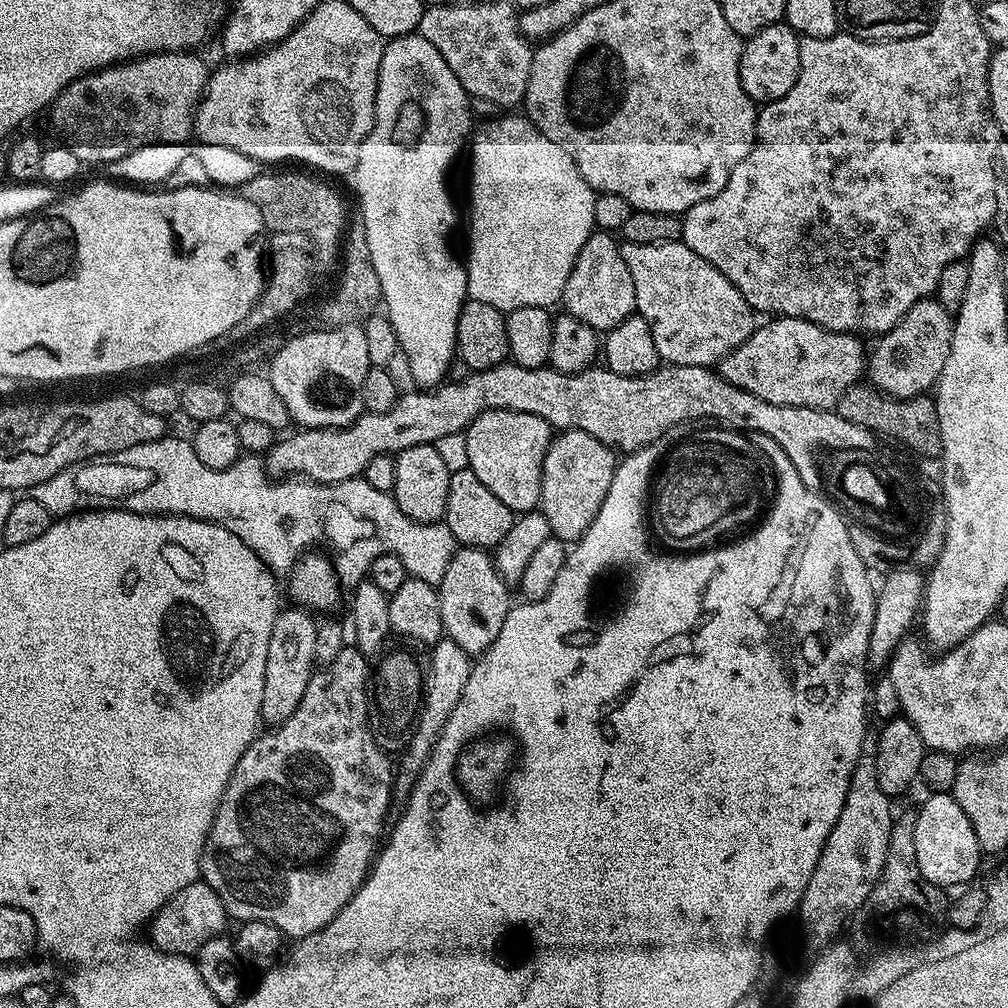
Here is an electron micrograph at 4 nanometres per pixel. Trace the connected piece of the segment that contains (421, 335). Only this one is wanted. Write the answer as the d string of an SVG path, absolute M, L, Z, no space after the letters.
M418 34L410 36L393 36L385 43L382 62L378 70L378 90L376 91L376 117L372 123L372 129L367 138L362 142L362 150L358 150L358 162L350 179L356 183L356 196L360 199L359 219L364 221L366 226L366 244L370 246L370 262L374 266L374 274L378 274L380 283L380 295L382 297L383 311L390 318L394 326L394 334L398 334L402 360L408 363L408 372L412 375L412 380L417 389L431 390L443 383L451 366L452 360L457 359L456 351L456 331L458 330L458 318L462 306L469 299L468 295L468 273L465 265L456 261L456 256L452 253L452 231L456 228L456 204L452 201L452 196L448 193L448 171L452 168L452 163L456 160L456 155L460 151L465 151L466 141L473 135L474 123L472 124L472 104L468 91L458 82L454 70L446 66L446 58L426 42Z

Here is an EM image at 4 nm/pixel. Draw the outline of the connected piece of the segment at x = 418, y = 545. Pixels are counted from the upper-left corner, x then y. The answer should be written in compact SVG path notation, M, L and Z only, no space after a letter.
M173 434L165 435L162 440L130 446L130 450L112 452L109 456L98 456L95 460L86 460L75 464L54 478L46 478L38 487L31 489L31 499L42 502L54 518L73 516L76 512L99 510L102 508L120 508L123 512L140 512L144 516L189 516L195 520L209 520L212 524L230 530L262 562L272 575L284 578L289 575L300 557L305 555L319 540L328 543L327 551L334 561L337 573L367 573L371 564L380 555L396 555L402 560L407 575L433 586L442 582L446 566L458 547L454 534L442 522L419 524L414 522L396 505L395 498L382 490L374 490L363 478L338 482L337 484L319 484L303 478L276 478L268 475L265 461L256 454L244 454L226 470L210 470L202 466L198 454L194 454L187 439L179 440Z

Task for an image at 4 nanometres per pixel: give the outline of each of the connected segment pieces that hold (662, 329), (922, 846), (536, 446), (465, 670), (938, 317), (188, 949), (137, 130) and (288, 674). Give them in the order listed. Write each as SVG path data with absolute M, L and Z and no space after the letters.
M680 240L665 244L620 244L622 262L626 262L626 270L630 270L630 278L634 278L634 294L636 295L636 312L650 326L650 334L654 334L654 347L658 350L664 364L678 366L702 366L712 368L719 365L726 354L730 354L742 342L746 342L758 327L754 309L748 305L746 298L706 258L698 258L690 246Z
M951 792L931 793L927 798L920 813L914 816L914 854L918 854L918 870L922 870L922 878L940 888L956 890L975 881L972 879L982 859L978 838L974 838L974 826L970 826L970 818L962 814L962 806L958 806Z
M489 408L472 420L462 439L467 468L512 512L531 512L539 505L542 466L554 439L552 425L534 414Z
M441 638L441 640L438 641L437 644L431 645L430 652L432 652L432 657L429 658L428 664L426 660L426 675L424 678L424 694L423 694L422 703L420 706L420 715L417 716L415 719L414 727L408 738L408 743L404 746L402 750L402 755L404 755L404 757L401 758L400 764L398 760L398 767L395 769L395 772L394 772L394 796L395 796L395 799L397 801L400 800L400 802L407 801L408 795L412 793L412 787L416 785L416 780L417 778L420 777L420 771L422 771L422 769L426 766L426 762L430 758L430 754L434 750L434 746L438 742L438 738L442 734L442 730L444 729L444 727L446 726L446 722L450 718L450 714L454 714L454 706L458 706L458 698L462 698L462 690L466 690L466 682L468 681L468 679L470 678L470 674L472 673L472 666L474 663L473 657L468 656L466 654L466 650L462 650L462 646L458 646L458 642L454 642L453 640L449 640L447 638Z
M925 298L917 302L914 306L910 306L910 310L907 312L905 316L901 318L891 328L890 331L883 333L879 337L880 340L876 344L876 349L871 349L870 355L867 357L866 360L866 376L867 379L870 381L872 387L879 388L880 391L884 392L888 396L894 396L897 400L908 400L911 396L922 396L925 395L929 390L935 389L936 382L939 380L940 375L942 374L942 366L946 366L946 358L950 358L950 342L952 341L952 325L954 323L954 316L951 311L944 309L939 301L935 298Z
M203 879L195 880L190 886L178 890L170 902L161 906L150 921L152 936L150 942L164 952L191 957L199 948L206 946L210 938L225 935L224 927L230 924L228 912L224 909L222 898Z
M181 50L178 52L156 52L148 53L145 56L133 58L124 61L121 64L114 64L108 68L100 68L97 72L87 72L82 78L78 78L74 82L70 82L70 86L66 86L58 94L58 98L52 101L50 107L47 109L46 117L52 123L52 128L61 136L63 143L67 147L74 150L81 163L87 164L101 164L107 166L110 163L124 158L124 156L138 150L144 146L156 143L185 143L194 132L195 123L195 109L199 104L200 97L203 96L204 88L208 82L210 75L210 68L207 68L205 62L198 56L197 53Z
M299 606L281 607L276 616L270 646L266 646L266 678L262 682L260 718L265 725L275 726L286 722L286 718L298 710L298 702L302 702L302 694L306 694L306 686L310 686L317 663L314 654L317 625L317 617Z

